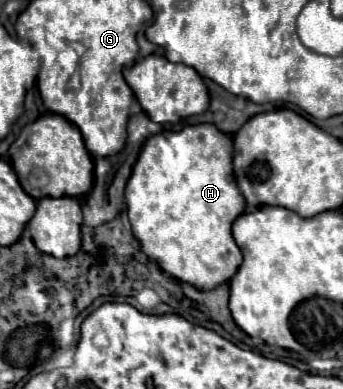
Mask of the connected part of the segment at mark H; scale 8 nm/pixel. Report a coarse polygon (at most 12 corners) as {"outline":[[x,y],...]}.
{"outline":[[212,124],[146,140],[126,186],[142,252],[198,290],[242,264],[246,200]]}

